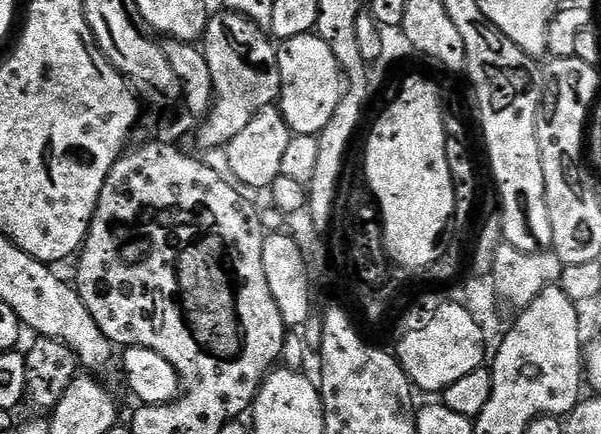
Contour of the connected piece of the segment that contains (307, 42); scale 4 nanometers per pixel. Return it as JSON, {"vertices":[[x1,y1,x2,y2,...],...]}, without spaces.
{"vertices":[[316,32,304,33,280,42,277,50,281,96,279,108,283,119,289,124,290,134,302,137,319,135,331,123,335,107,339,107,343,92,343,74,335,51]]}

